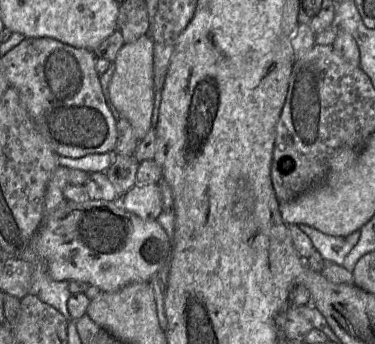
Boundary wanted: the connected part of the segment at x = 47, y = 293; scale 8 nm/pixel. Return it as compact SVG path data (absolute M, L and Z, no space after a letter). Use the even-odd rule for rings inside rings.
M31 242L19 257L34 264L29 294L35 295L42 302L53 306L62 313L67 321L71 321L67 306L68 299L72 295L69 290L69 281L55 281L49 276L44 262L32 249Z

